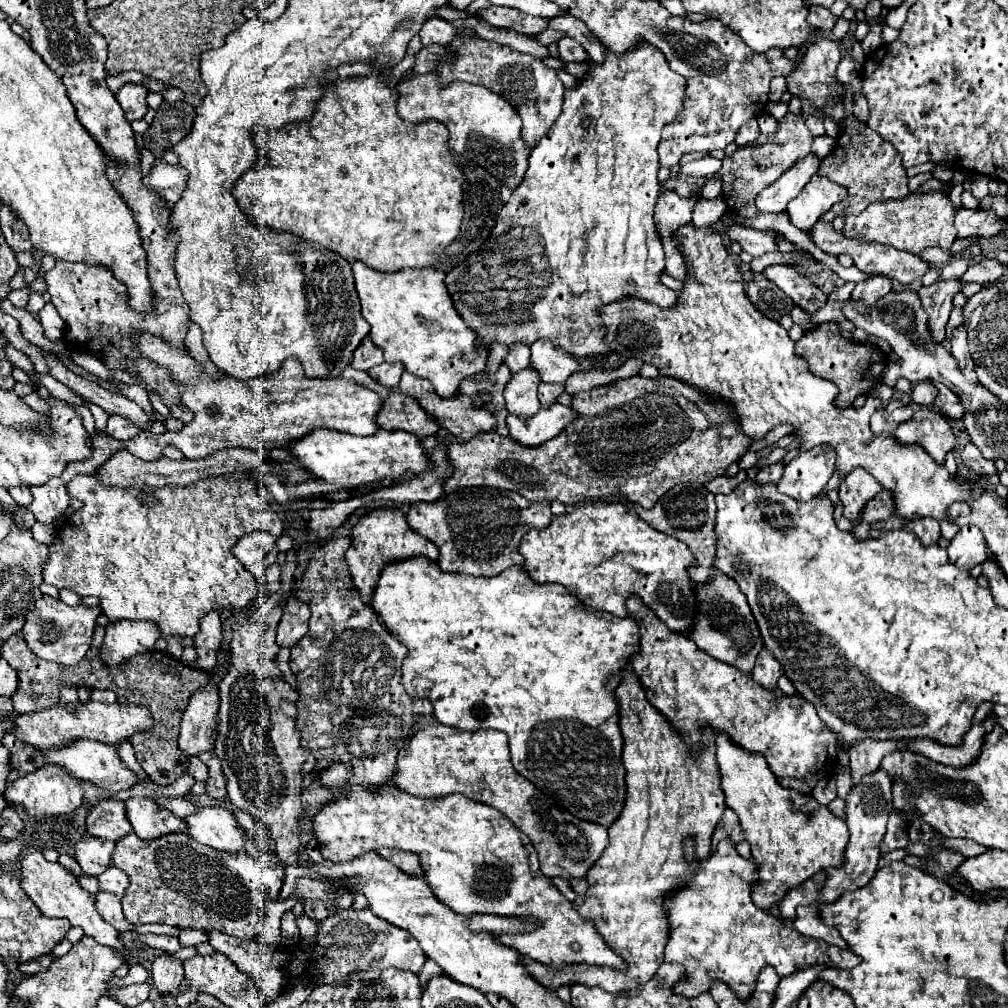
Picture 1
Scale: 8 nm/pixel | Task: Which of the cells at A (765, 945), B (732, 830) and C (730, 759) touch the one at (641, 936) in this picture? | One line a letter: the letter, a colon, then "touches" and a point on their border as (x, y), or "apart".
A: touches (681, 887)
B: touches (716, 826)
C: touches (719, 772)

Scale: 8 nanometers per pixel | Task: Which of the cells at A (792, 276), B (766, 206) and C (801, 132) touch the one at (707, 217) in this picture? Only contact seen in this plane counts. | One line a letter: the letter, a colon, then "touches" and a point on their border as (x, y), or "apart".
A: apart
B: apart
C: touches (725, 202)

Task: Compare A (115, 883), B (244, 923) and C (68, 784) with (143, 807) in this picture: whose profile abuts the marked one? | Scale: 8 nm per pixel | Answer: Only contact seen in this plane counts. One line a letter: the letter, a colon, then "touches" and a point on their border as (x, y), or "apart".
A: apart
B: touches (156, 837)
C: apart

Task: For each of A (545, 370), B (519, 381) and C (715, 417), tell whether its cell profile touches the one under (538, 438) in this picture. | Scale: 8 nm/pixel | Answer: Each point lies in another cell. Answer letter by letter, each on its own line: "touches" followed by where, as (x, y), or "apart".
A: apart
B: touches (524, 416)
C: touches (547, 439)

